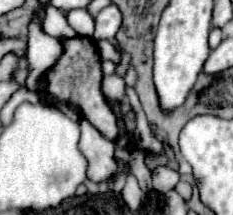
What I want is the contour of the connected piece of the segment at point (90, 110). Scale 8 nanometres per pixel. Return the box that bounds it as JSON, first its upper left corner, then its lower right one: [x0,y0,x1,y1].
[47,37,117,141]

